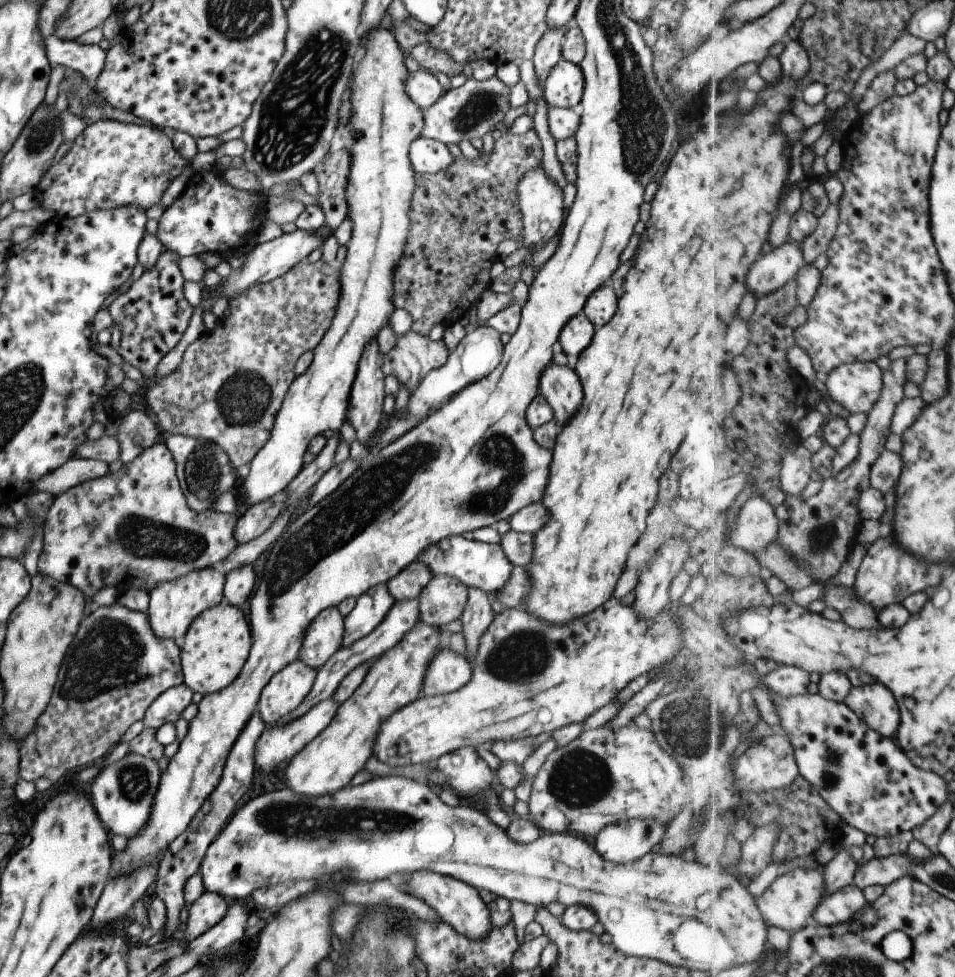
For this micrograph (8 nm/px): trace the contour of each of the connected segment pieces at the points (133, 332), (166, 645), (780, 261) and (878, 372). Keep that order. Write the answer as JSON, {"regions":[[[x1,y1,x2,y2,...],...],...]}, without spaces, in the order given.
{"regions":[[[164,249,154,268,145,270,129,290,118,296,109,306,114,324,120,328,118,353,146,378,156,376,160,360,180,342,192,317,193,307,184,297,185,280,178,268,178,260,180,256,176,252]],[[118,601,109,606,95,606,95,610,86,618,82,618,80,624,80,630,74,638,74,642,70,644,68,652,66,652,60,672,57,676,57,681,54,687,54,694,50,698,50,702,46,705,46,710,42,712,42,716,36,721,34,730,24,738,24,742,19,745,20,751,20,768,19,778,28,780,30,782,36,782,40,778,44,777,55,783,60,780,68,770,76,770,80,766,86,766,86,764,92,764,96,760,105,759,111,752,111,750,119,744,124,732,136,722,136,720,143,720,146,709,164,692,173,686,178,686,184,683,183,672,181,667,181,643,174,640,166,640,166,638,158,638,152,630,149,618,146,613,140,611,130,610,123,605,120,605]],[[791,240,782,248,773,248,750,272,750,292,756,300,784,288,807,265,803,245]],[[858,361,838,367,824,380,830,398,850,410,851,415,871,413,884,390,885,372,882,372,882,368,876,364,876,361]]]}

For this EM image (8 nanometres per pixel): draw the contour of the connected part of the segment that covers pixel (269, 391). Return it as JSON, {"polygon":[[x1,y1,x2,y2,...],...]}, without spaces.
{"polygon":[[304,260,284,275,228,299,228,317,219,319,214,330,205,329,202,336,188,346,176,370,148,386,147,406,160,432,167,436,200,436,212,440,228,454,236,476,244,478,250,472,250,462,270,438,276,415,296,377,296,361,320,344,332,324,340,300,338,269,339,265,329,265,322,260,315,263]]}

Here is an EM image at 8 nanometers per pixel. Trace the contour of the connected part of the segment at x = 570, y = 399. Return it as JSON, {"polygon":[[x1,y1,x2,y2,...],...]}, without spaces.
{"polygon":[[550,363,542,373,539,393,554,411,554,421,564,424,582,402,582,386,575,369]]}

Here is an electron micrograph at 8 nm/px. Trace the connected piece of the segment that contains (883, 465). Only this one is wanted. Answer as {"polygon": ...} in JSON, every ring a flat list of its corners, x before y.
{"polygon":[[886,449,873,468,873,487,885,494,896,490,905,469,902,453]]}

